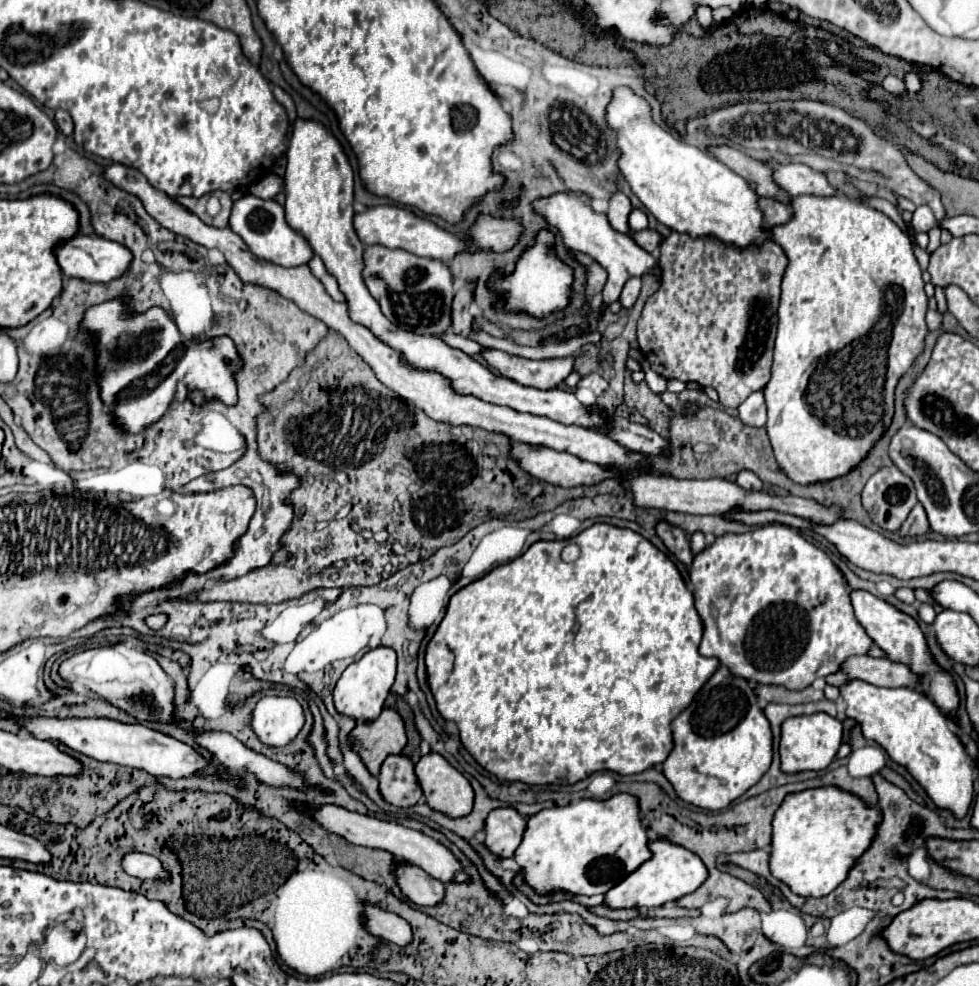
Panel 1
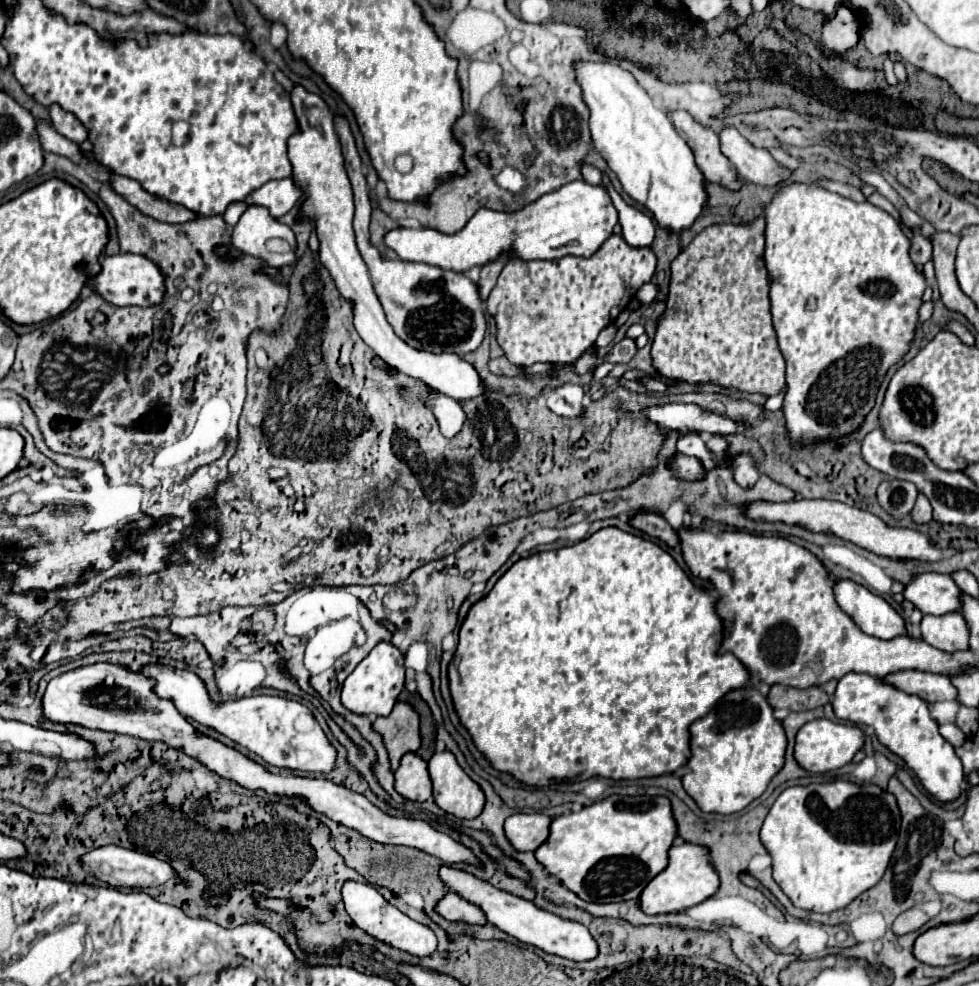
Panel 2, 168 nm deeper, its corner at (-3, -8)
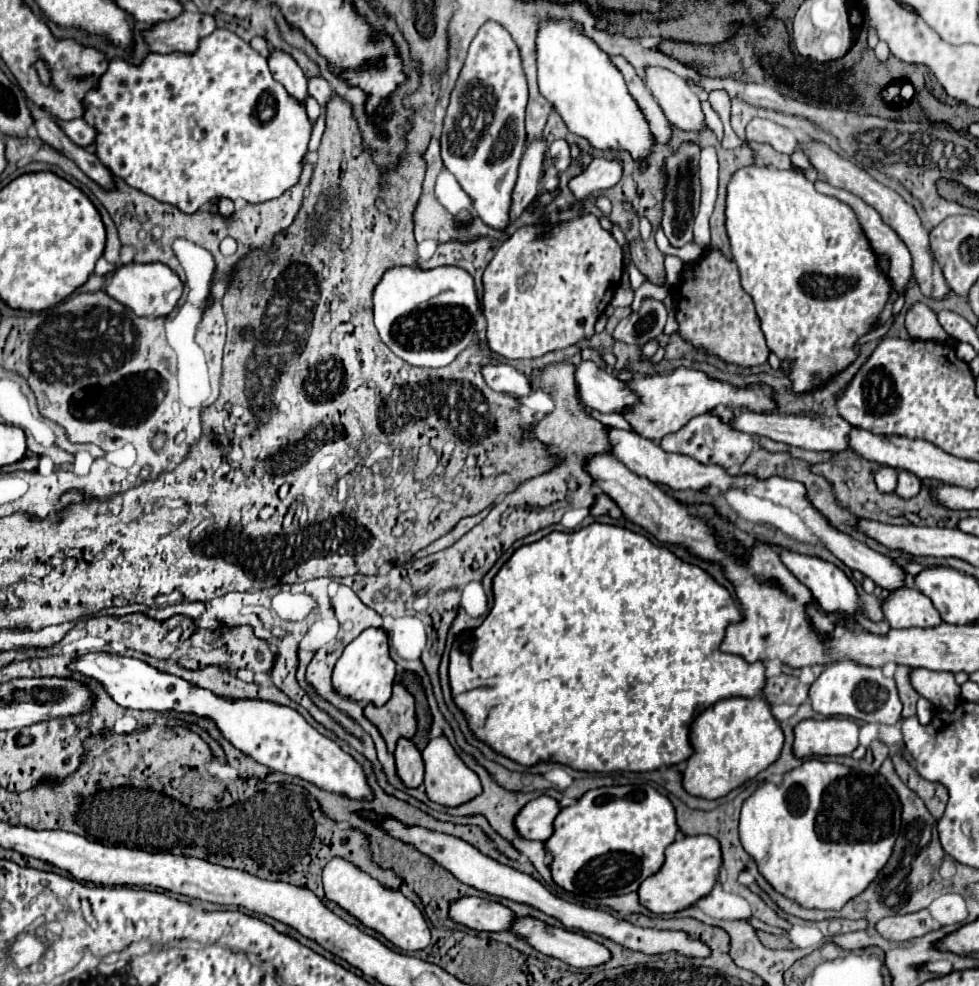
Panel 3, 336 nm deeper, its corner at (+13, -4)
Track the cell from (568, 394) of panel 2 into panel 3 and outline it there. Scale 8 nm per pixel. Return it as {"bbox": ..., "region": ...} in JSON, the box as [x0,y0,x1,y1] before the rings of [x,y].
{"bbox":[482,363,534,397],"region":[[[508,363],[486,365],[482,369],[482,373],[484,373],[484,381],[494,391],[510,393],[510,395],[516,395],[516,397],[534,395],[534,387],[530,383],[530,377],[526,373],[520,373],[516,367],[508,365]]]}

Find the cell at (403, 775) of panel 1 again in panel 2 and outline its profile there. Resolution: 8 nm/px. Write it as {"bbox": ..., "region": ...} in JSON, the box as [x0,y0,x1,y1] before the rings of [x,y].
{"bbox":[396,753,432,801],"region":[[[408,753],[402,757],[396,771],[396,791],[412,801],[426,801],[428,797],[432,797],[428,763],[416,753]]]}

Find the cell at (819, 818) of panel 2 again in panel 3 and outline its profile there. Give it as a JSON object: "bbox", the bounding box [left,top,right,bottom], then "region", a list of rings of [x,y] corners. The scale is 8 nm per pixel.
{"bbox":[740,761,900,909],"region":[[[804,761],[784,775],[782,787],[764,783],[742,805],[740,841],[746,853],[756,861],[760,875],[784,897],[804,909],[834,909],[864,891],[878,875],[892,853],[892,843],[900,831],[900,801],[886,779],[876,773],[854,771],[838,763]]]}

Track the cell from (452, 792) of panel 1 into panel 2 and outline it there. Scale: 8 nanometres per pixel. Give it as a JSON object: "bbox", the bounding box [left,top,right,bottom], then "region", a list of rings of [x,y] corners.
{"bbox":[428,753,486,819],"region":[[[434,753],[428,771],[434,783],[434,799],[440,809],[458,819],[474,819],[482,813],[486,803],[484,791],[458,765],[454,753]]]}

